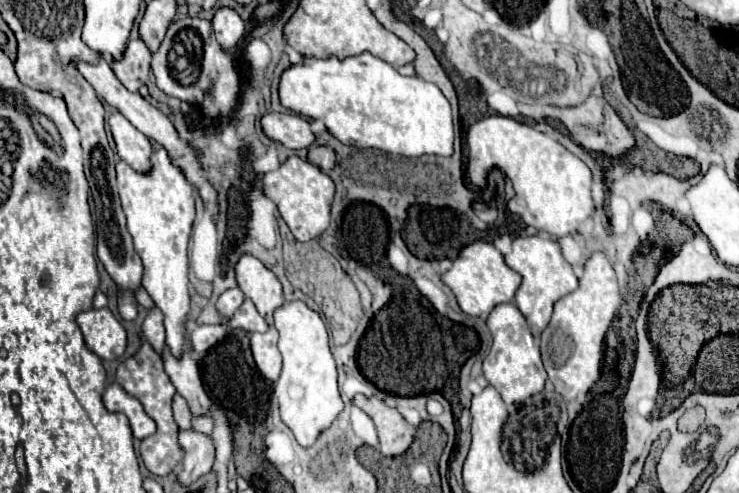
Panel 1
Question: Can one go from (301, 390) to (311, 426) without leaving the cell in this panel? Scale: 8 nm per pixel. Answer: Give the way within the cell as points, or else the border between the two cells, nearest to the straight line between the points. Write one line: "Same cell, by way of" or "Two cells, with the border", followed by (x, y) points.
Same cell, by way of (302, 417)

